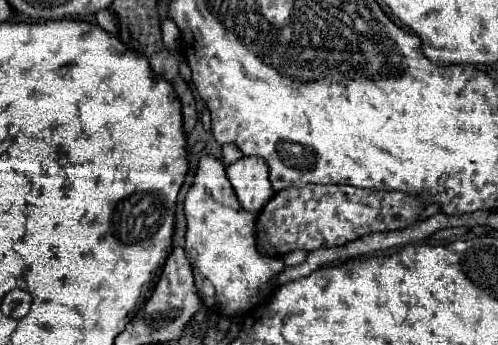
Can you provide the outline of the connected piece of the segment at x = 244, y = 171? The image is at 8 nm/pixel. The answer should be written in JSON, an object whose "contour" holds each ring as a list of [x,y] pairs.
{"contour":[[[241,158],[227,166],[227,178],[245,210],[259,212],[273,196],[269,170],[263,158]]]}

